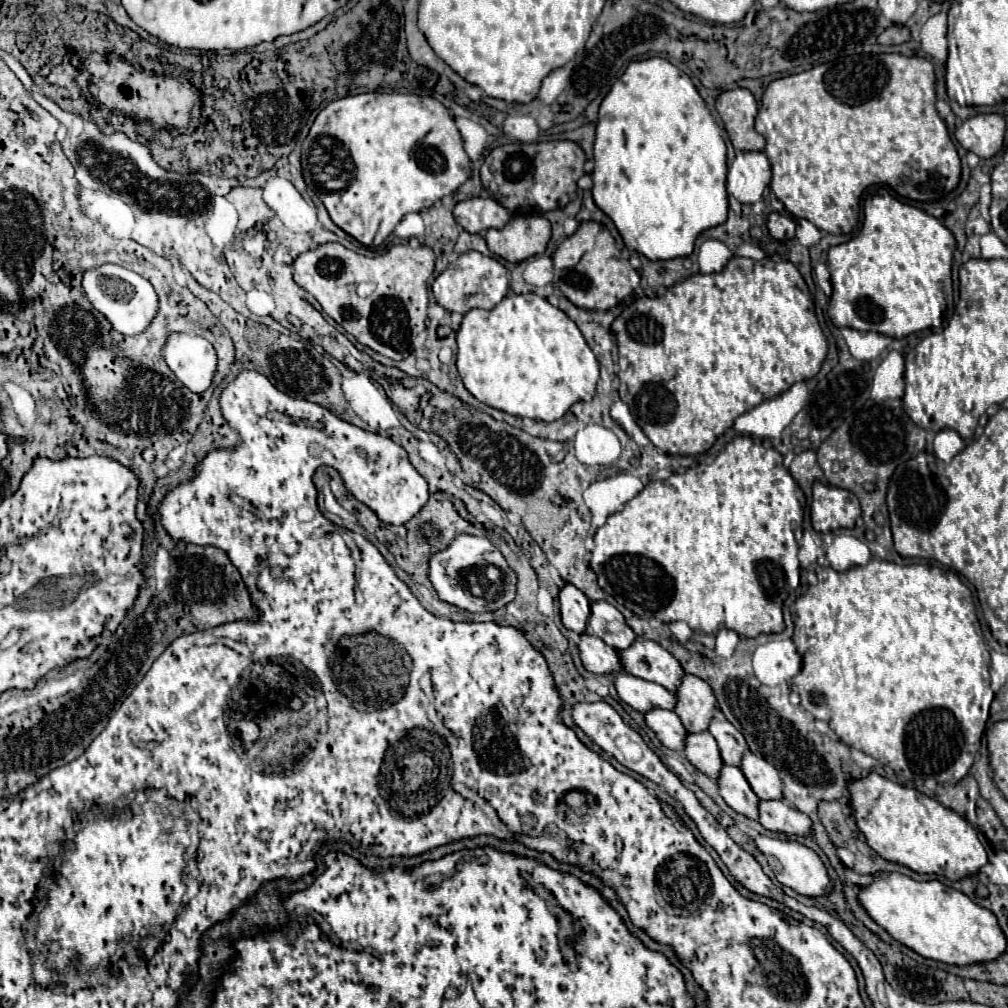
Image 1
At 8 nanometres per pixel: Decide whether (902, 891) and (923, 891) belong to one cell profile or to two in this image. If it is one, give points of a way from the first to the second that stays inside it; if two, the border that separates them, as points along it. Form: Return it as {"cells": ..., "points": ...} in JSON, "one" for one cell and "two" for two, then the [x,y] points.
{"cells":"one","points":[[915,905]]}

